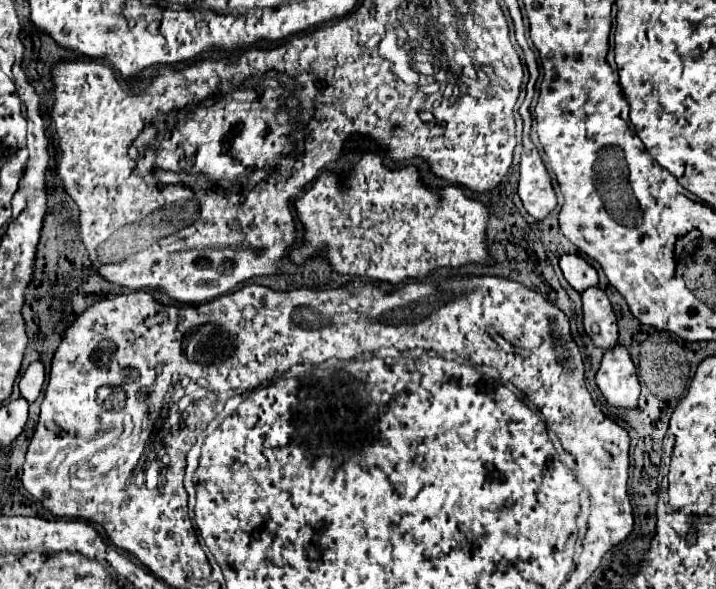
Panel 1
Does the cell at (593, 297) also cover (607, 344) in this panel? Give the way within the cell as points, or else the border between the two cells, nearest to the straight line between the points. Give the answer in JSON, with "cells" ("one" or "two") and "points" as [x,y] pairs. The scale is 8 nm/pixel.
{"cells":"one","points":[[600,312]]}

